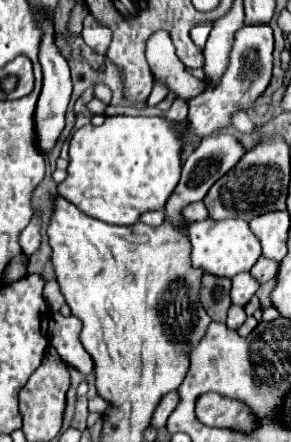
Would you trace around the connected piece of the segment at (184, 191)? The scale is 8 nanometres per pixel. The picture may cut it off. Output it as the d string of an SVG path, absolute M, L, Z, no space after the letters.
M212 135L208 139L202 139L202 143L198 145L198 149L194 149L194 153L188 155L184 167L182 167L182 179L178 183L178 187L174 189L174 193L170 195L168 203L166 203L166 219L172 219L176 225L186 227L188 223L184 221L184 217L180 215L180 209L186 207L192 201L202 201L208 193L208 189L222 177L226 175L226 171L230 171L246 153L246 147L232 135Z

